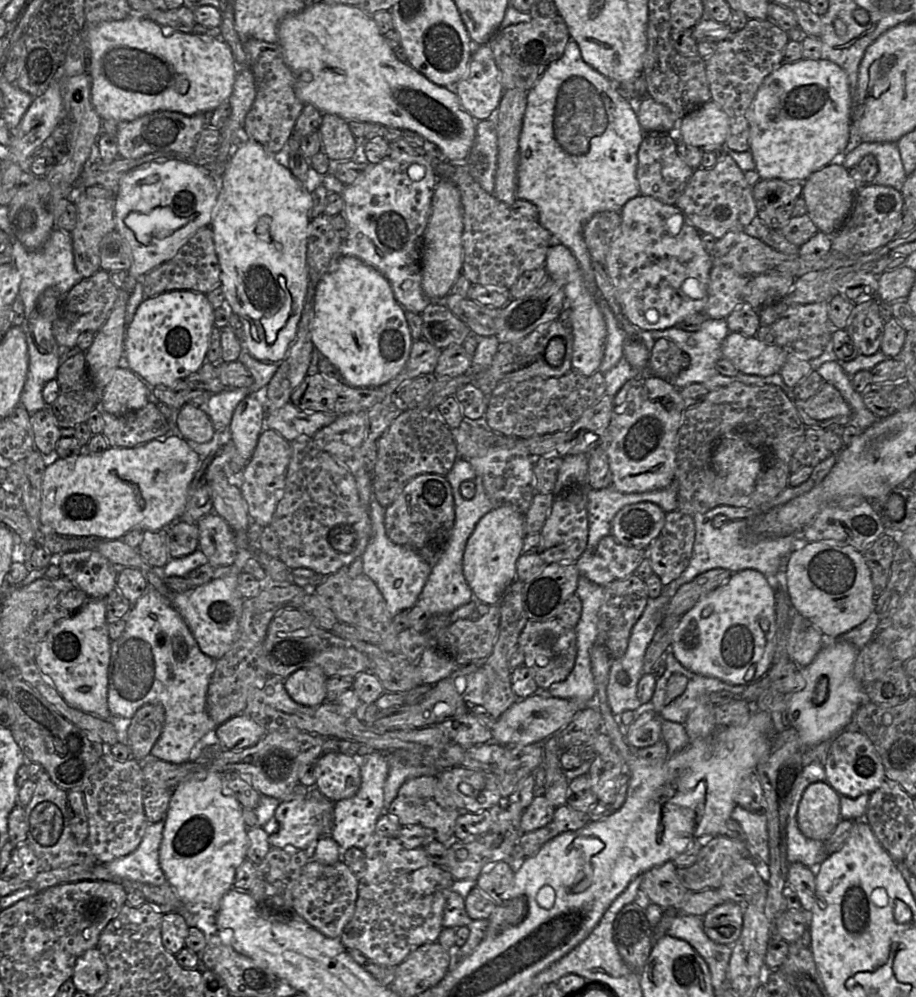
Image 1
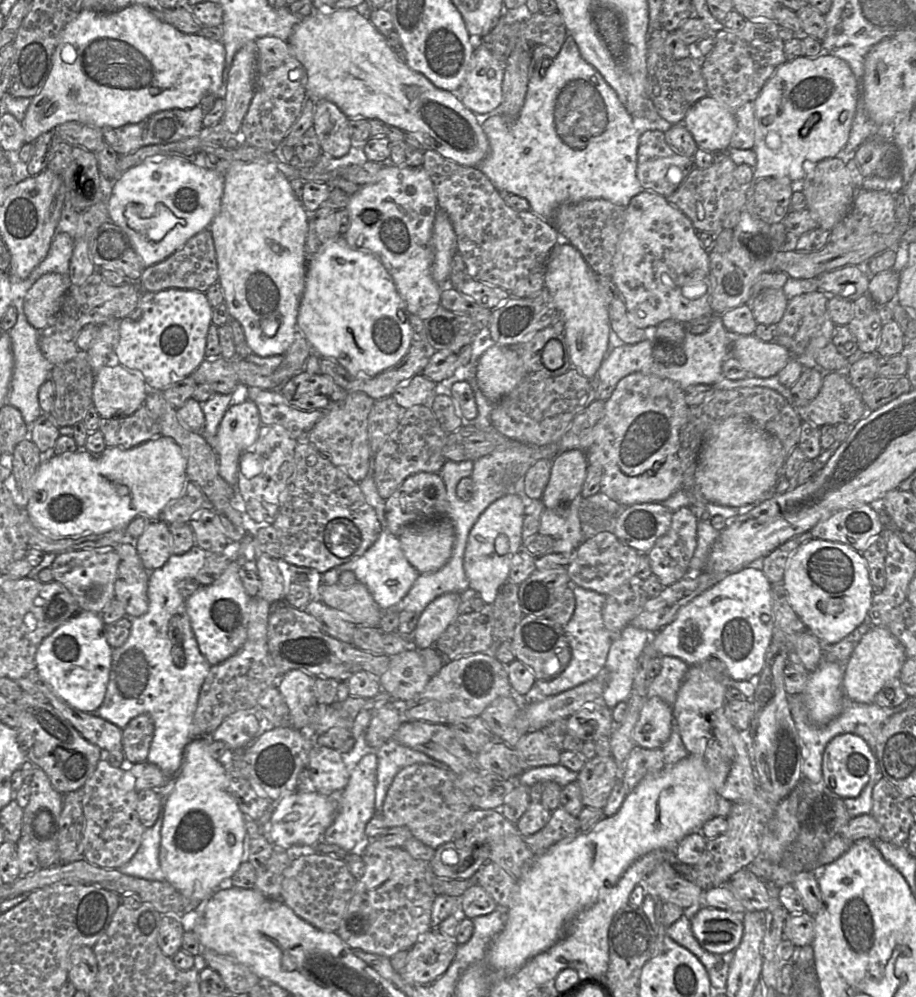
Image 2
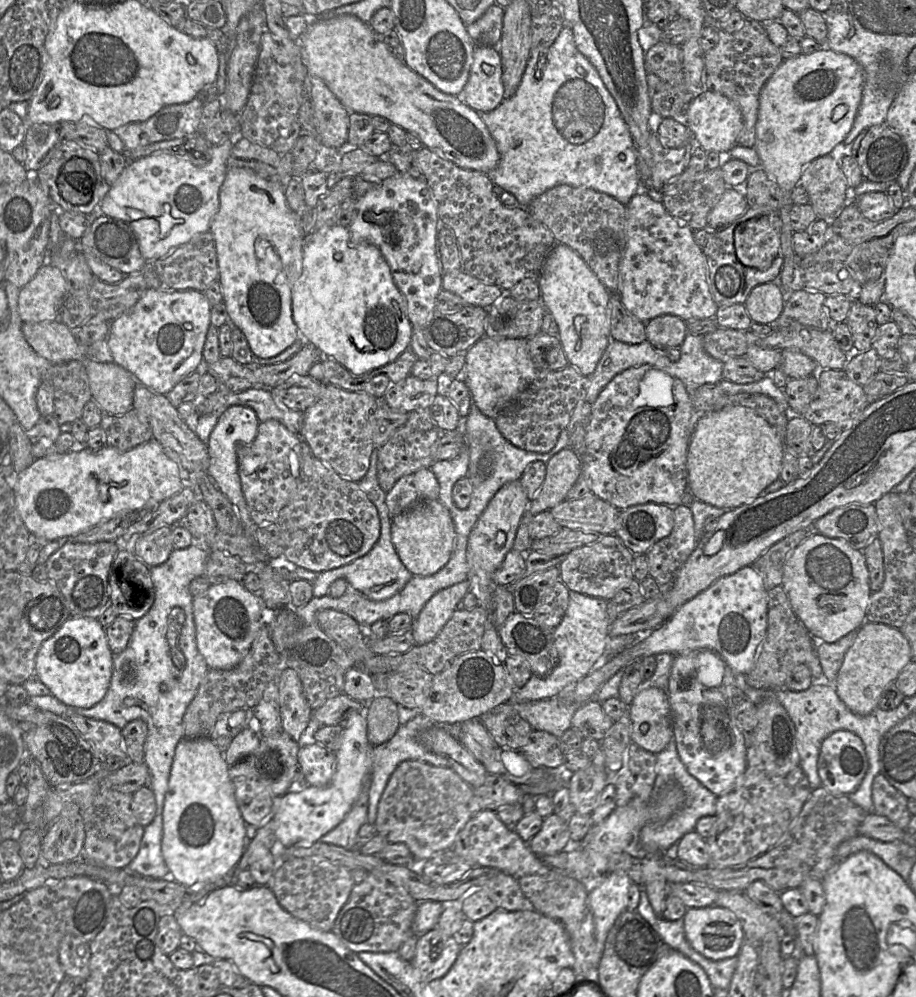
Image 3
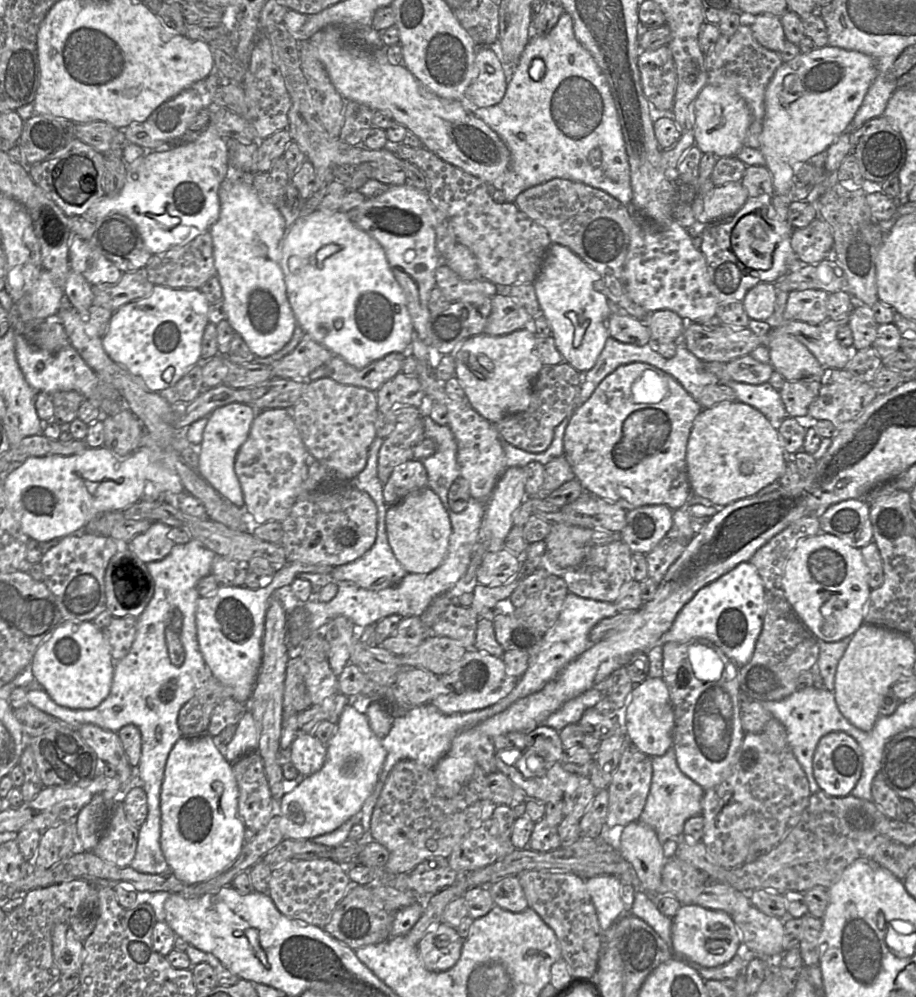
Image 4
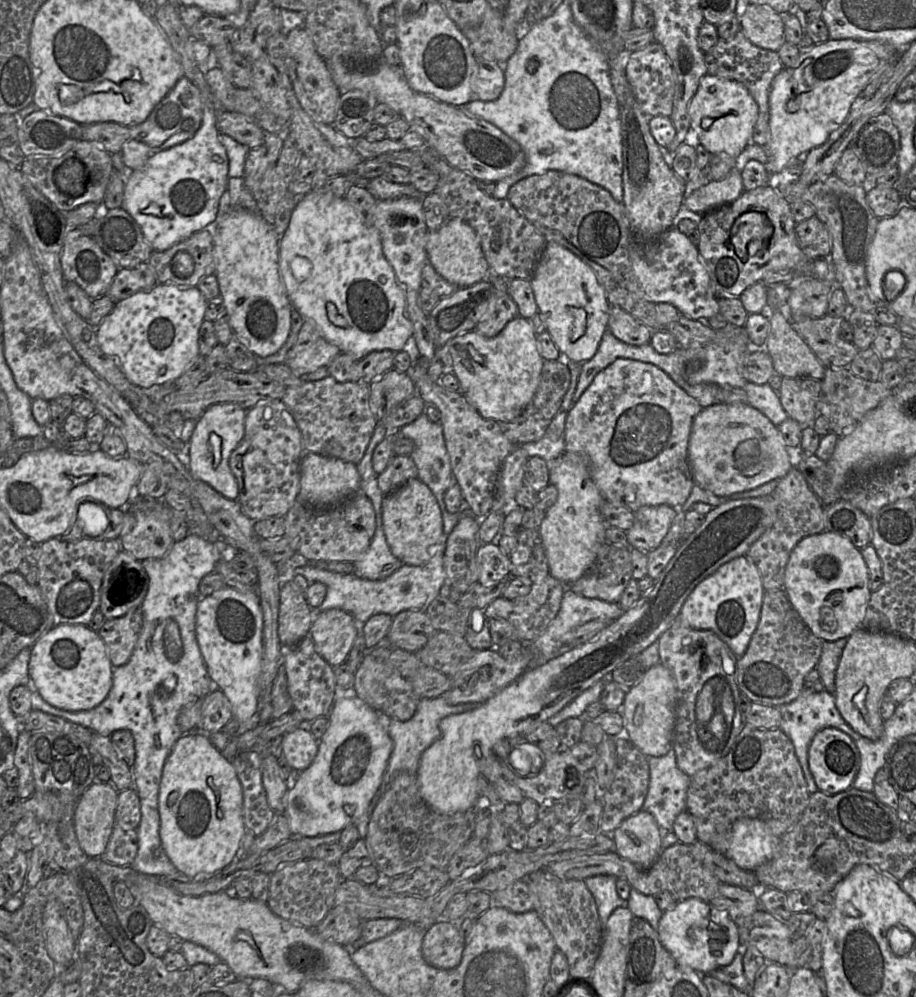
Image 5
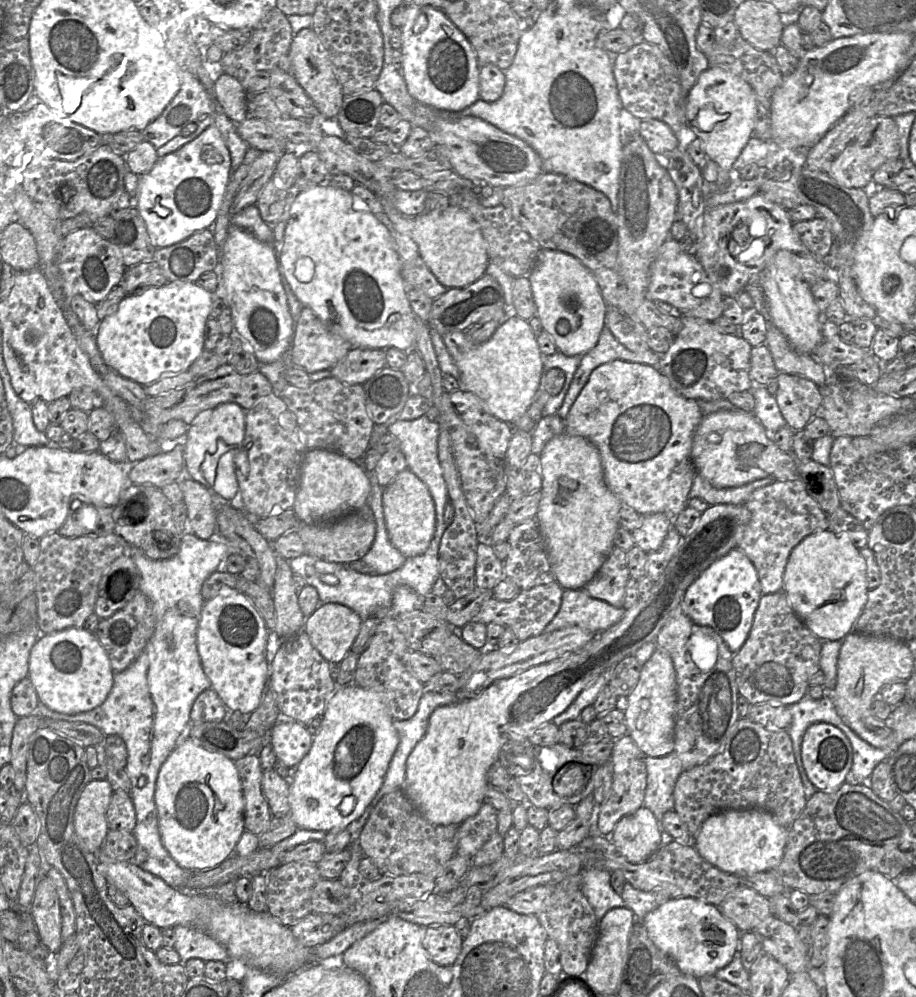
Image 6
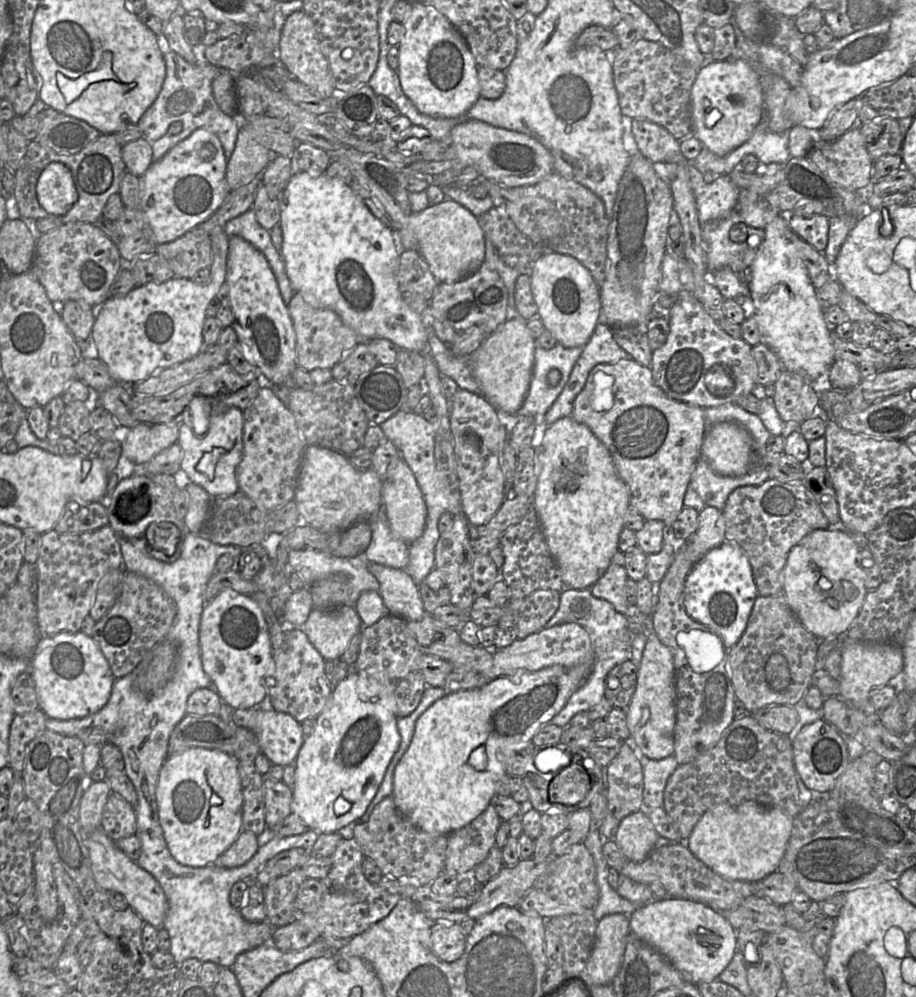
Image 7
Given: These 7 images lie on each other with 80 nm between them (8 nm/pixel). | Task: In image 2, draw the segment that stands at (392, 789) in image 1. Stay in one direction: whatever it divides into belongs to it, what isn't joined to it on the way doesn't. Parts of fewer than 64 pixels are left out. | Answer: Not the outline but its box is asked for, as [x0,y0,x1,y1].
[374,739,446,815]

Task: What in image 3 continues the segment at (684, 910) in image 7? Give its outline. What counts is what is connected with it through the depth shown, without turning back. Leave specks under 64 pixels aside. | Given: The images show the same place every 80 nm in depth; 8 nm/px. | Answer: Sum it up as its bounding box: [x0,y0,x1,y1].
[683,905,745,961]

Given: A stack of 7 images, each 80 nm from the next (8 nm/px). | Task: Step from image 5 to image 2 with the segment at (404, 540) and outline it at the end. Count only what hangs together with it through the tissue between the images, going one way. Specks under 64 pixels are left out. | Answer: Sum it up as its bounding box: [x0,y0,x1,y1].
[398,516,455,574]

